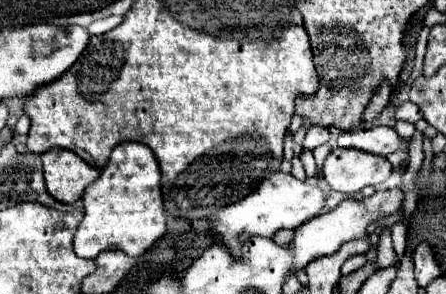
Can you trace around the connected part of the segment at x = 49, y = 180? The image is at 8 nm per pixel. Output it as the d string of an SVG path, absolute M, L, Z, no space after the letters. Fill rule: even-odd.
M50 149L42 153L42 165L46 189L60 203L78 201L84 189L100 175L98 167L90 167L86 161L78 159L74 151L66 149Z

